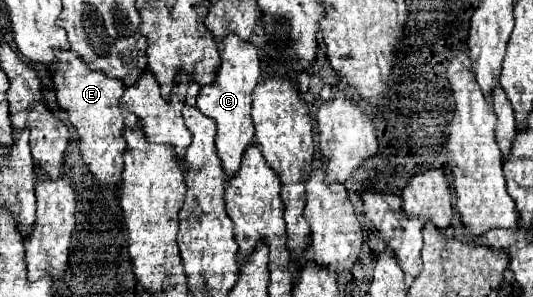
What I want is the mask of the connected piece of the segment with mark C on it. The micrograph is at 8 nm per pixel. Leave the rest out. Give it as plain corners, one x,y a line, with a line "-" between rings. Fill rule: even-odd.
228,33
222,39
220,57
222,57
222,61
220,61
218,71
214,73
214,83
200,87
200,93
196,97
196,107
204,115
212,117
218,125
216,149
218,149
218,157
222,159
224,173
226,173
226,177
230,177
238,171
244,149
256,139
254,123
250,119
250,107
252,107
250,93
260,79
260,59
258,59
256,45
238,39
238,35
234,35
234,33

